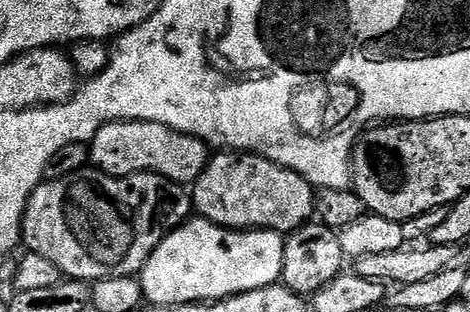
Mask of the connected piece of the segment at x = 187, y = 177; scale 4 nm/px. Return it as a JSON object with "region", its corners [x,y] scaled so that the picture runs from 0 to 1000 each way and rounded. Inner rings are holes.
{"region":[[[240,388],[187,455],[191,529],[240,567],[277,567],[285,554],[336,554],[377,593],[411,596],[451,500],[449,468],[398,426],[374,420],[330,388]]]}

